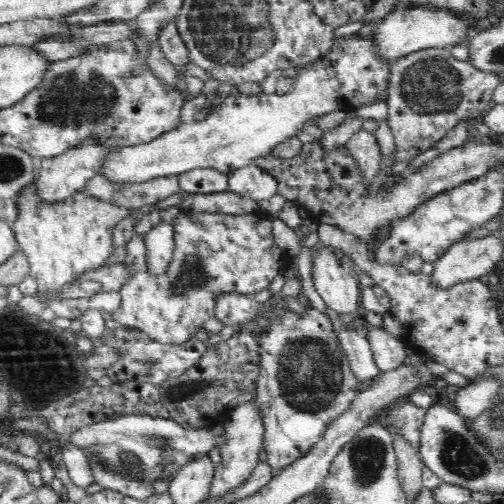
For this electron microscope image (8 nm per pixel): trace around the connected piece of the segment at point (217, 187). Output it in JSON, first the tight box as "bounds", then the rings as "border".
{"bounds":[177,168,229,193],"border":[[[197,168],[177,175],[179,188],[186,193],[221,193],[228,190],[229,175],[211,168]]]}

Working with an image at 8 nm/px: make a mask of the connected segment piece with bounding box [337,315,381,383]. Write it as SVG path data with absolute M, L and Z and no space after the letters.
M339 315L339 318L344 325L338 330L337 337L348 358L353 376L358 383L376 380L381 371L376 365L374 352L367 338L360 336L356 329L351 329L350 323L355 320L354 315Z

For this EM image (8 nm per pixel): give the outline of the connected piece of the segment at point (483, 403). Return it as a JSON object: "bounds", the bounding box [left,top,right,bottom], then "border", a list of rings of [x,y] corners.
{"bounds":[455,377,502,422],"border":[[[488,377],[461,387],[455,400],[457,414],[469,422],[480,417],[484,411],[495,406],[501,386],[502,381]]]}

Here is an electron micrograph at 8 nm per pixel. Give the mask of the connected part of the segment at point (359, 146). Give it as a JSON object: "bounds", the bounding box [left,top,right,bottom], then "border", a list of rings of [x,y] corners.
{"bounds":[346,129,382,180],"border":[[[360,129],[348,140],[346,146],[351,155],[359,162],[361,172],[365,173],[365,179],[374,180],[380,172],[382,162],[382,152],[380,152],[376,134]]]}

